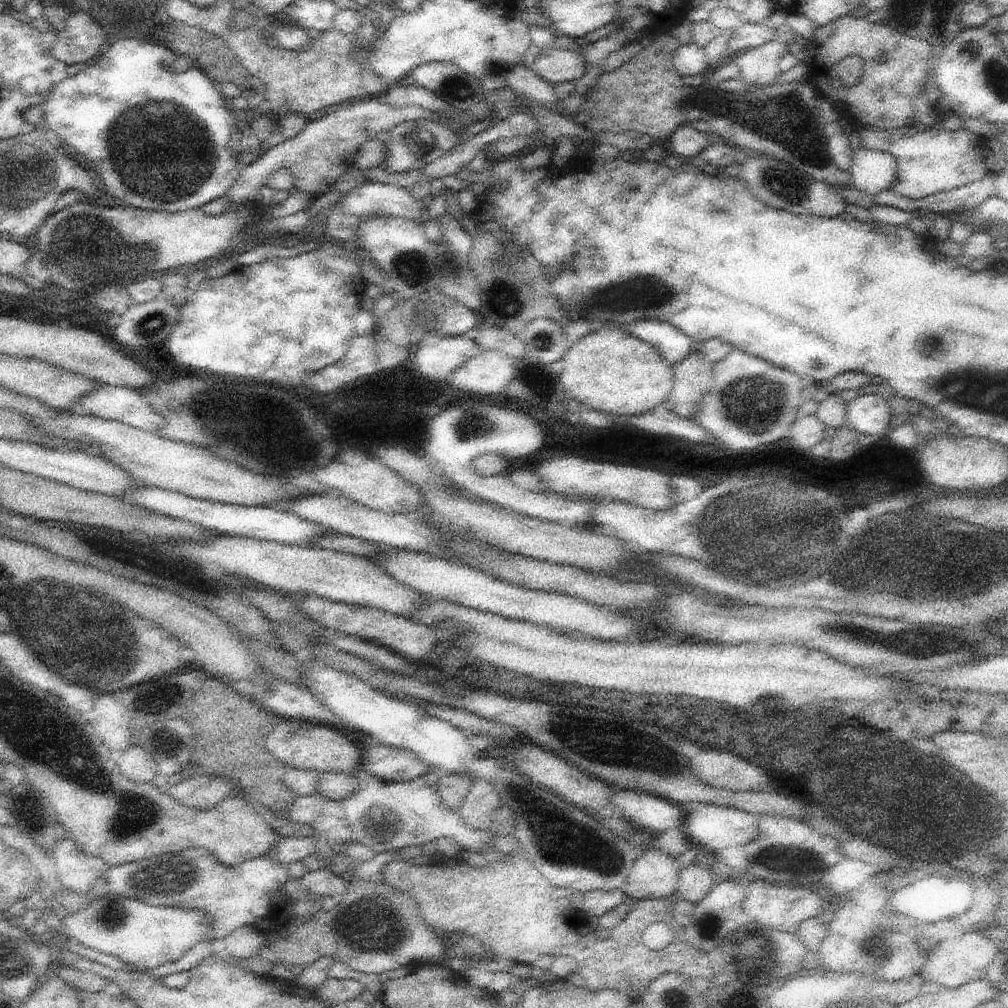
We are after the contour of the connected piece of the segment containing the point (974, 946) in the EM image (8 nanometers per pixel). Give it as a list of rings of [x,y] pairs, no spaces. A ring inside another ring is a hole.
[[[967,932],[959,940],[957,938],[955,940],[943,940],[943,942],[939,942],[939,946],[935,946],[929,952],[927,962],[921,968],[921,976],[925,982],[935,982],[935,984],[941,984],[945,988],[959,988],[967,982],[985,980],[985,970],[993,964],[995,950],[997,950],[995,944],[979,932]]]

